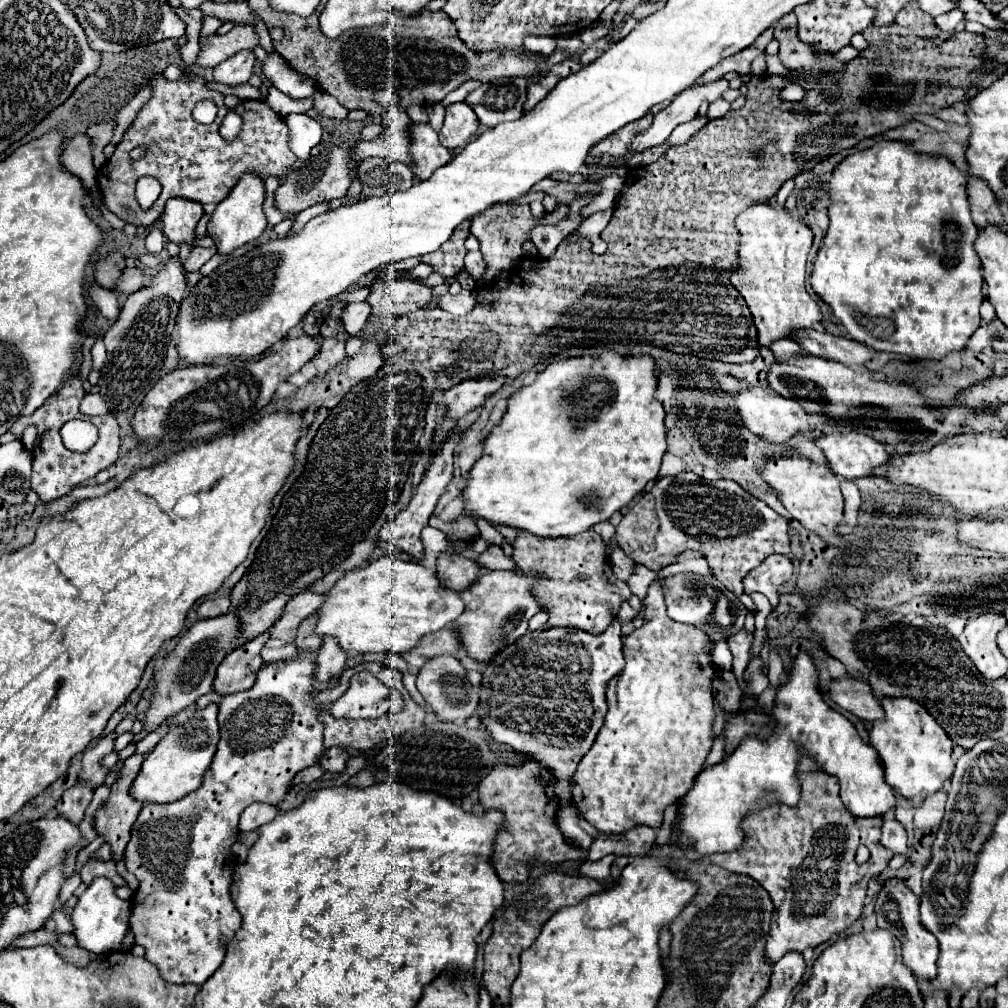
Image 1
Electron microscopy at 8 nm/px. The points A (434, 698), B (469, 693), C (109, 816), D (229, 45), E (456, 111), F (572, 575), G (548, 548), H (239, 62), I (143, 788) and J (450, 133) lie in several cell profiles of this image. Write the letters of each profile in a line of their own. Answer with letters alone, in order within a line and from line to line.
A B
C
D
E J
F G
H
I

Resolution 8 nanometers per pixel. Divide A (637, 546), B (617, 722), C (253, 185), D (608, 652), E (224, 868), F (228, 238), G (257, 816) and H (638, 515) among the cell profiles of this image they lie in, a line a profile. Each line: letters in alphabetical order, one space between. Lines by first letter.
A H
B
C F
D
E
G

